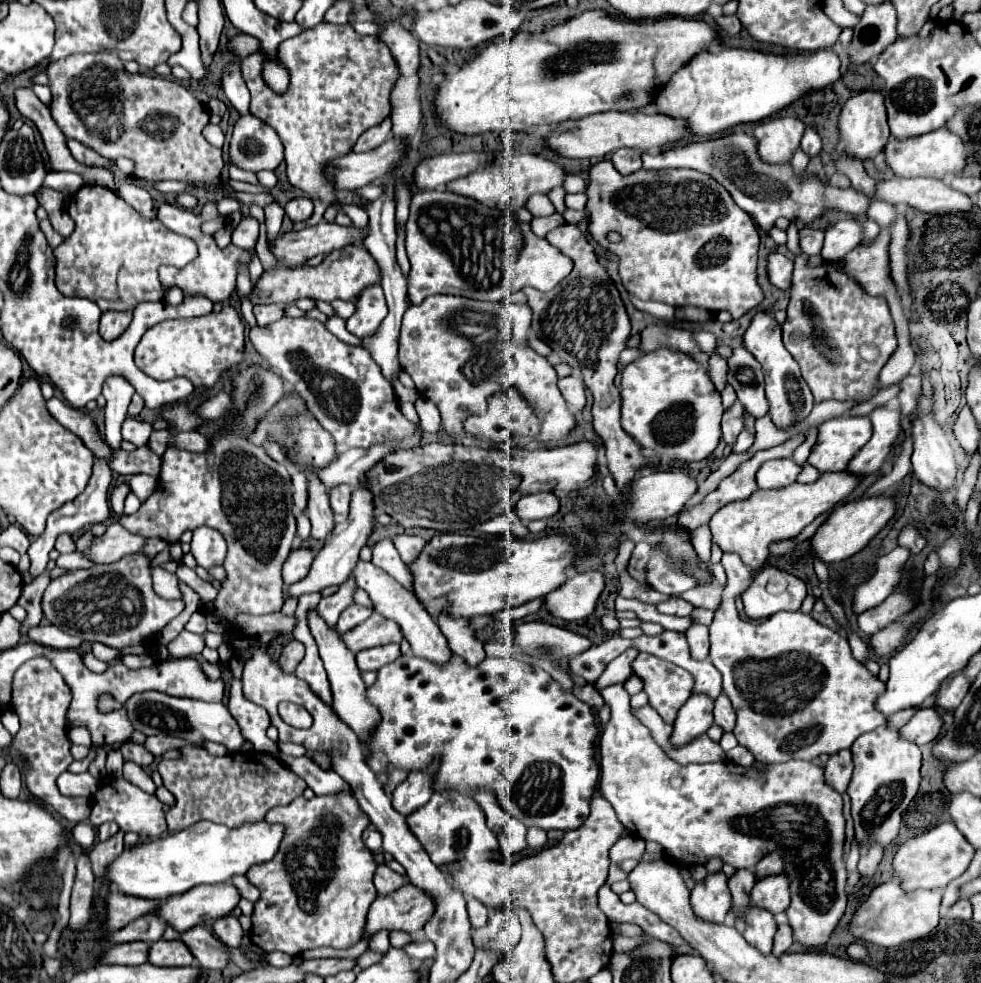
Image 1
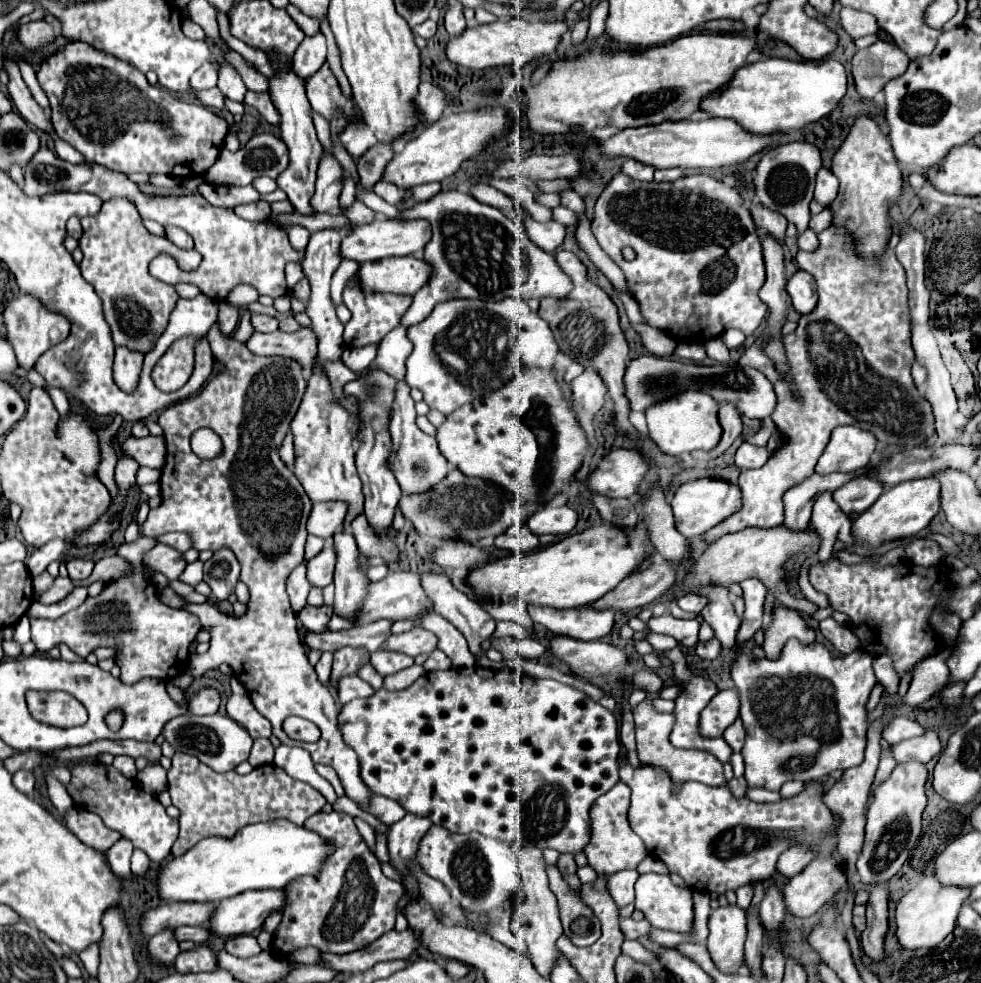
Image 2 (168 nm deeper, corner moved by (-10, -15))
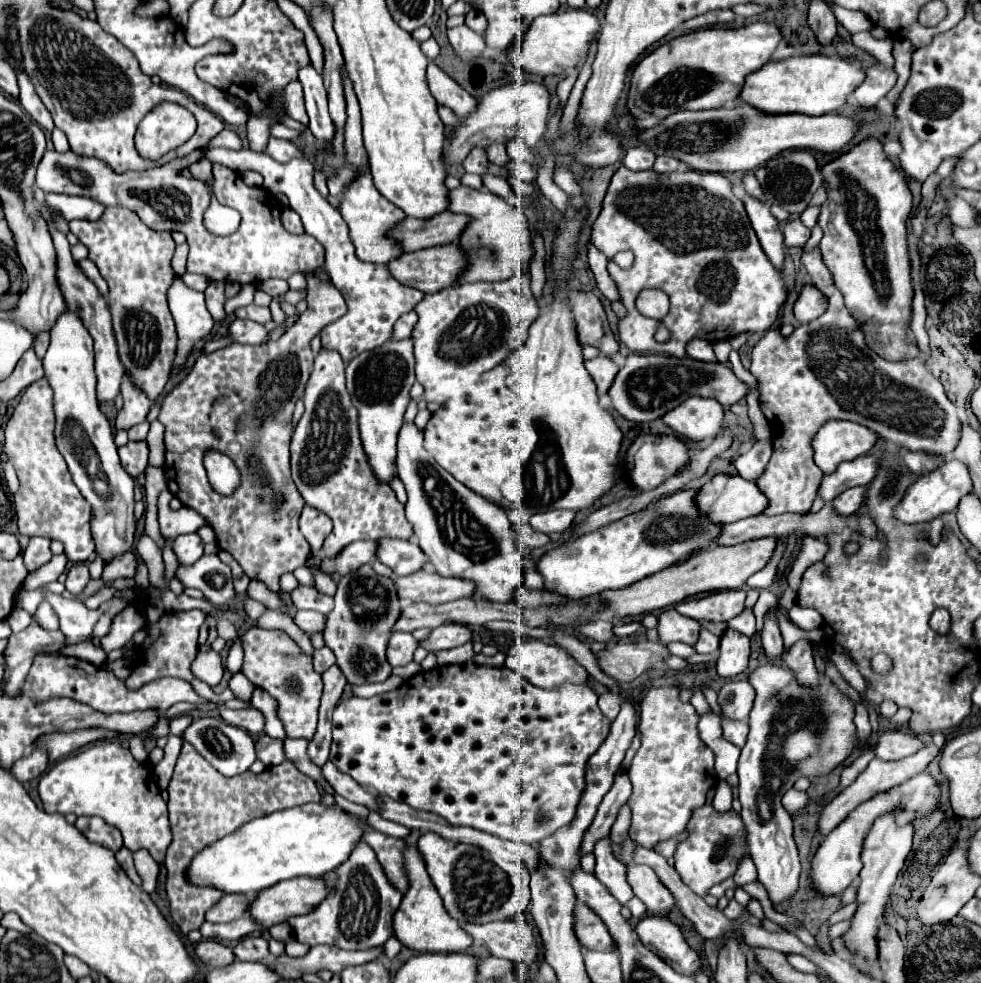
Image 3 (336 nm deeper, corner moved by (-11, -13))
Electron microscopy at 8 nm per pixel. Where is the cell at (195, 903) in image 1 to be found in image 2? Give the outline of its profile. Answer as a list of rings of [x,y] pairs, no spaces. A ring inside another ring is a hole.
[[[267,890],[267,892],[243,892],[243,896],[233,896],[227,900],[221,900],[215,904],[215,912],[209,918],[209,932],[213,936],[237,936],[241,932],[251,934],[253,930],[259,930],[263,926],[263,920],[269,912],[281,910],[285,902],[285,894],[281,890]]]

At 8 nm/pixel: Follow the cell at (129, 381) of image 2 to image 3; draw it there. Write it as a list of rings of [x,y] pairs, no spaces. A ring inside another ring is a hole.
[[[130,376],[124,378],[120,390],[122,390],[124,404],[122,404],[120,412],[118,412],[118,418],[116,418],[114,428],[116,430],[128,430],[134,424],[140,424],[140,422],[146,420],[146,414],[148,414],[152,402],[132,384]]]

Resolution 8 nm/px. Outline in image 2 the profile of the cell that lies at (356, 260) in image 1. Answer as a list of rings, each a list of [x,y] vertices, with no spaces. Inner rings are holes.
[[[415,256],[383,258],[379,262],[363,262],[355,276],[363,292],[411,296],[429,280],[431,266]]]

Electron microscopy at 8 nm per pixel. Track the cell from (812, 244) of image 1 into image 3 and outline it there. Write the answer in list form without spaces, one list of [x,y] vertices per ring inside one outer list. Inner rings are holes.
[[[790,218],[788,222],[784,222],[782,232],[786,246],[804,246],[810,238],[810,230],[802,224],[800,218]]]

